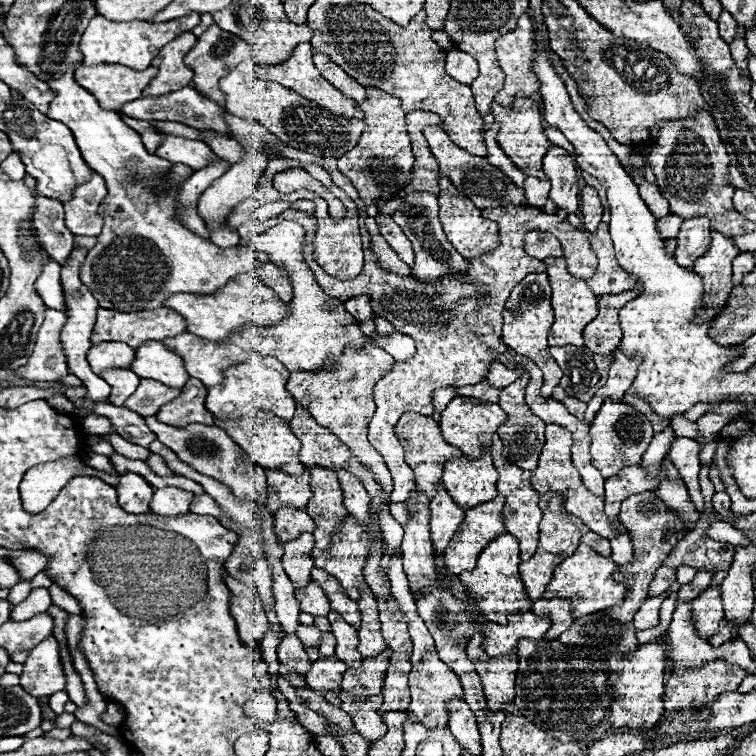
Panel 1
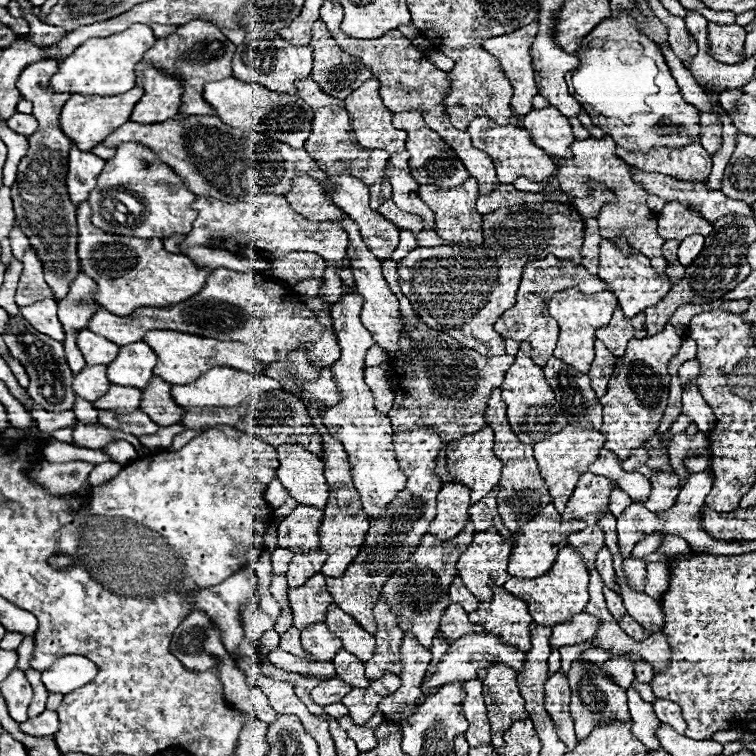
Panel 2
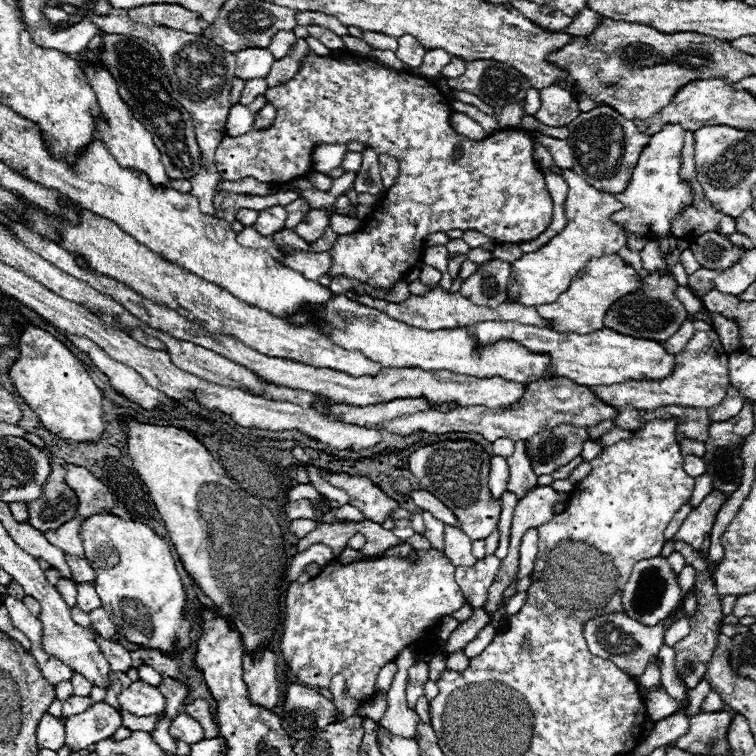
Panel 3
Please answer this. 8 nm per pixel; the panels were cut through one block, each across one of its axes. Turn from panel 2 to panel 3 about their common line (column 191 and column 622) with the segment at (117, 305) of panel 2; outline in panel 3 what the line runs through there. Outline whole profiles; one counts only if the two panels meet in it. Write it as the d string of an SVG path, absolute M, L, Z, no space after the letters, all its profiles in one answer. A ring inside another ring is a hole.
M618 254L592 258L592 262L588 262L588 266L580 272L580 276L576 276L576 282L572 282L572 286L564 294L560 294L556 302L548 306L536 306L536 310L542 318L548 318L554 322L552 328L556 332L578 332L578 334L594 332L604 328L602 320L608 308L622 296L638 290L640 286L642 286L642 280L638 272L630 264L626 264Z

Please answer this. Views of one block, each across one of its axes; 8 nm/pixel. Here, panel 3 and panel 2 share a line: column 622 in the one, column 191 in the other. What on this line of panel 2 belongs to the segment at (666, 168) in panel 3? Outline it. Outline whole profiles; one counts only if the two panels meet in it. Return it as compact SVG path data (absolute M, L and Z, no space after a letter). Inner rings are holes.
M122 144L118 146L116 150L116 156L106 160L106 166L102 170L102 174L98 176L98 186L90 192L90 206L92 206L92 224L102 228L104 232L108 234L120 234L120 236L136 236L136 238L166 238L166 236L172 236L172 234L188 234L192 230L192 222L196 220L196 210L192 210L192 202L196 200L198 196L192 194L186 184L182 182L182 178L170 168L166 166L164 162L158 160L158 156L148 148L148 146L142 146L142 144ZM120 192L132 192L138 202L144 204L144 210L140 214L134 214L126 208L126 204L122 204L118 200L118 194Z

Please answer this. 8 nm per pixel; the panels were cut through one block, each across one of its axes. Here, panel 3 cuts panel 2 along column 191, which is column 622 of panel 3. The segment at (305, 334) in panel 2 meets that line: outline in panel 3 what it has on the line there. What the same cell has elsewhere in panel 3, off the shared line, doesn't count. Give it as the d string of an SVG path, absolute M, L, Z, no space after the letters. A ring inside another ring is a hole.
M650 274L644 280L644 286L636 292L630 292L626 298L620 298L610 306L604 318L604 326L612 328L616 332L624 332L626 336L636 336L636 338L652 338L666 342L686 320L686 310L682 302L674 296L676 282L672 278L662 278L658 274Z

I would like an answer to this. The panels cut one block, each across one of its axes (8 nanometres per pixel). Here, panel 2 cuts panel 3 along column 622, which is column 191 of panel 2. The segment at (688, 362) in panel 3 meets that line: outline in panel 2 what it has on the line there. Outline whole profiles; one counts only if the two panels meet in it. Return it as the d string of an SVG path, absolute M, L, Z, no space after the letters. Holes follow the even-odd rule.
M216 366L198 376L194 382L184 386L172 386L172 398L180 408L192 408L192 406L238 406L248 396L258 392L278 390L278 382L272 378L266 378L264 374L250 374L242 370L234 370L230 366Z

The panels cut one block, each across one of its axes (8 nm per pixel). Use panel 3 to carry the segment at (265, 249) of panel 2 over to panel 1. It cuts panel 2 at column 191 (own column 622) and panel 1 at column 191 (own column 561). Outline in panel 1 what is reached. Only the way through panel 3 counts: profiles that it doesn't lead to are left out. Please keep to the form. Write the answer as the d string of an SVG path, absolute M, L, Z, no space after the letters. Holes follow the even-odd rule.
M74 64L62 76L48 80L50 90L56 92L56 96L48 108L48 118L64 122L72 130L74 140L78 142L78 148L82 150L84 162L106 180L108 194L102 202L102 218L104 218L102 234L96 236L96 246L92 250L88 250L88 256L80 266L80 280L94 294L94 298L100 302L100 306L108 308L108 310L122 310L122 312L124 310L128 310L128 312L130 310L152 310L152 308L160 308L164 304L164 300L170 298L172 294L178 294L178 292L214 294L234 276L262 268L268 262L268 256L254 250L252 246L218 248L212 242L202 240L194 232L184 228L176 216L178 188L172 190L166 198L154 198L154 194L150 194L146 188L142 188L130 180L130 176L134 172L162 174L162 172L170 170L172 164L168 160L162 160L162 158L146 152L140 136L122 122L118 112L102 110L98 106L98 100L88 90L84 90L82 86L78 86L74 82L76 66L80 66L80 64Z

